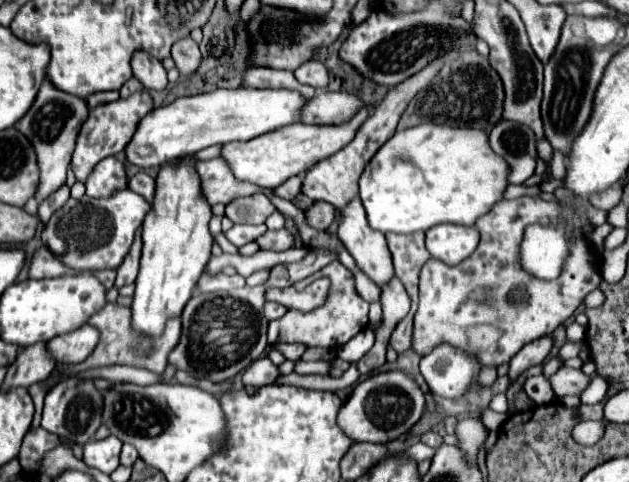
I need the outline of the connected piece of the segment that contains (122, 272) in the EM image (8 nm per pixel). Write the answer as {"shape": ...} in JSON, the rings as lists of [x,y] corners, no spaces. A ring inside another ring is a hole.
{"shape":[[[138,230],[130,252],[126,254],[124,262],[116,270],[116,286],[118,288],[122,288],[124,284],[132,284],[136,280],[138,266],[140,266],[140,250],[142,250],[142,238],[140,238],[140,230]]]}

